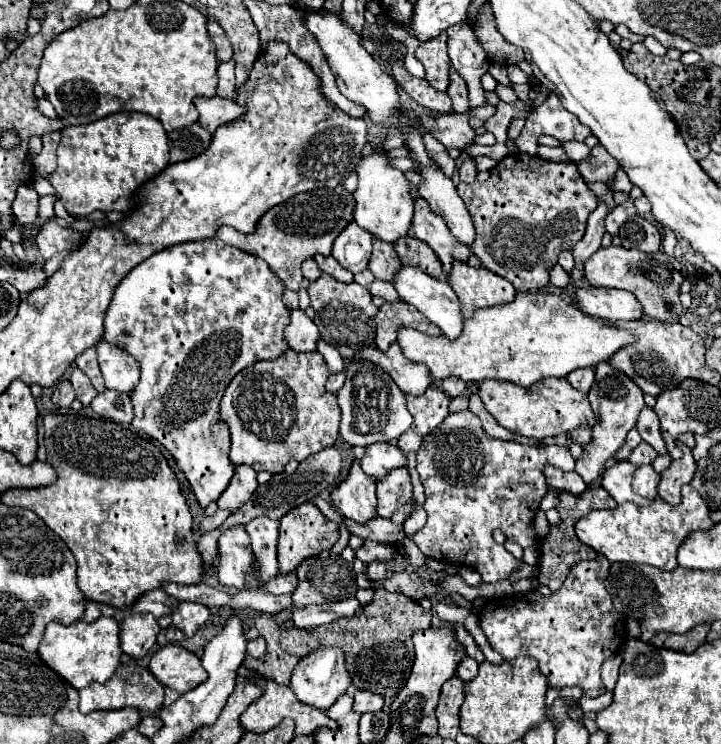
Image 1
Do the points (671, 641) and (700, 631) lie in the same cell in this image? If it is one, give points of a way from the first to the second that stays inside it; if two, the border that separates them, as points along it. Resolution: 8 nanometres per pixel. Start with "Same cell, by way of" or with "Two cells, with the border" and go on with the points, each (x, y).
Same cell, by way of (686, 640)

